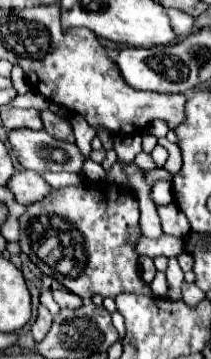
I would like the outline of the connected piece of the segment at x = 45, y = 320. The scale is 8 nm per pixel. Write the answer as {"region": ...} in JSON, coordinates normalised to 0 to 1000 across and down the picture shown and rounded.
{"region":[[[190,850],[180,883],[171,883],[161,905],[152,905],[152,939],[161,939],[171,955],[190,955],[199,939],[218,939],[218,928],[237,922],[237,905],[246,905],[246,900],[256,900],[256,883],[237,877],[237,866],[227,866],[209,850]]]}

